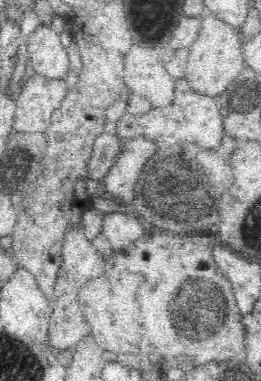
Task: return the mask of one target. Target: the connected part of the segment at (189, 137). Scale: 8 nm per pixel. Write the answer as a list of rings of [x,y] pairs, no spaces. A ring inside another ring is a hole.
[[[182,77],[174,83],[174,99],[166,107],[154,107],[148,113],[136,117],[136,123],[132,127],[132,115],[127,112],[118,119],[118,129],[116,135],[118,139],[128,141],[134,137],[144,137],[152,139],[159,145],[172,145],[176,141],[182,143],[196,143],[199,147],[208,147],[208,150],[216,151],[222,143],[222,115],[218,109],[218,103],[214,97],[208,97],[194,87]]]

